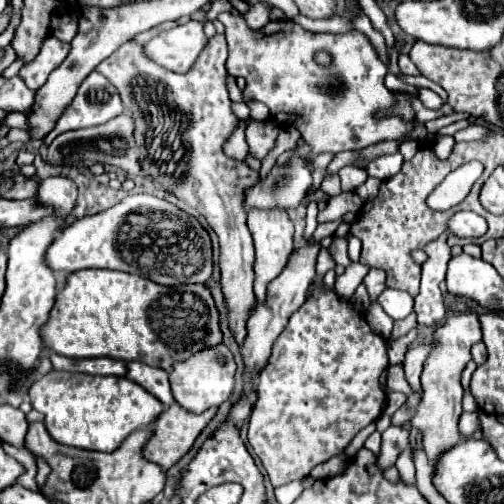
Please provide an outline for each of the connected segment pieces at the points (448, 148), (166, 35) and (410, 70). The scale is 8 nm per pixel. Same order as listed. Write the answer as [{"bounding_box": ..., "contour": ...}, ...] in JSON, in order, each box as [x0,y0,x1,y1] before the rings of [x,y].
[{"bounding_box":[432,137,456,161],"contour":[[[436,137],[434,145],[432,145],[436,159],[440,159],[440,161],[446,161],[446,159],[448,159],[448,155],[452,153],[452,147],[454,147],[454,143],[456,143],[456,141],[454,141],[454,137]]]},{"bounding_box":[144,19,206,73],"contour":[[[192,19],[186,25],[160,31],[144,45],[146,57],[174,73],[186,73],[206,45],[202,25],[204,23],[200,23],[198,19]]]},{"bounding_box":[398,53,420,75],"contour":[[[402,53],[400,57],[398,57],[398,65],[400,65],[400,71],[404,73],[404,75],[420,75],[420,71],[418,71],[418,67],[412,63],[412,59],[406,55],[406,53]]]}]

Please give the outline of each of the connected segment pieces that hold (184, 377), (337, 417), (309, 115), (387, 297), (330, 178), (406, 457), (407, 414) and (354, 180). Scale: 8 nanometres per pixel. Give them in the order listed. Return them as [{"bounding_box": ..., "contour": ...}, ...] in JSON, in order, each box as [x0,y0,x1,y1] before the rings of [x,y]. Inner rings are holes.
[{"bounding_box":[170,343,236,413],"contour":[[[220,343],[216,347],[194,353],[186,361],[174,363],[172,371],[170,371],[170,389],[174,393],[174,399],[186,411],[202,413],[208,407],[218,407],[220,403],[224,403],[230,397],[230,393],[234,389],[234,373],[236,373],[234,357],[228,351],[228,347],[224,343]]]},{"bounding_box":[248,285,386,487],"contour":[[[318,285],[314,295],[290,317],[286,329],[276,339],[272,355],[260,373],[258,401],[248,423],[248,441],[274,487],[308,477],[316,465],[344,453],[358,431],[380,417],[386,393],[378,379],[386,367],[386,339],[372,333],[364,315],[356,313],[350,303]]]},{"bounding_box":[218,13,420,155],"contour":[[[220,13],[218,21],[226,27],[226,41],[228,41],[228,71],[232,75],[240,75],[246,79],[244,87],[244,103],[254,103],[260,101],[270,109],[270,115],[280,123],[296,123],[298,131],[302,137],[310,143],[312,155],[318,153],[338,153],[344,149],[364,149],[368,145],[374,145],[384,139],[400,139],[408,131],[412,130],[420,122],[398,121],[396,117],[384,119],[384,121],[374,121],[374,111],[378,109],[389,109],[394,104],[392,91],[384,85],[384,77],[388,69],[370,39],[360,33],[360,31],[348,31],[348,33],[312,33],[302,29],[298,23],[290,19],[282,21],[270,21],[262,29],[252,31],[242,15],[230,15],[230,13]],[[318,49],[326,49],[332,53],[334,61],[330,67],[320,67],[312,59],[312,55]]]},{"bounding_box":[380,289,414,319],"contour":[[[386,289],[380,295],[380,305],[394,319],[404,319],[412,311],[414,299],[408,293],[402,293],[402,291],[396,291],[396,289]]]},{"bounding_box":[322,175,340,197],"contour":[[[326,175],[324,181],[322,181],[322,191],[326,191],[330,197],[332,195],[338,195],[340,193],[340,185],[338,185],[338,175]]]},{"bounding_box":[396,451,416,485],"contour":[[[404,451],[398,457],[396,469],[400,471],[400,477],[402,477],[402,481],[406,481],[406,485],[416,485],[416,479],[414,479],[414,461],[410,457],[410,451]]]},{"bounding_box":[391,404,416,426],"contour":[[[403,404],[399,410],[397,410],[391,419],[391,424],[401,426],[414,417],[416,409],[408,408],[406,404]]]},{"bounding_box":[338,167,368,193],"contour":[[[342,167],[338,175],[342,179],[342,191],[350,191],[350,193],[356,193],[358,187],[362,187],[364,181],[368,179],[366,171],[358,167]]]}]

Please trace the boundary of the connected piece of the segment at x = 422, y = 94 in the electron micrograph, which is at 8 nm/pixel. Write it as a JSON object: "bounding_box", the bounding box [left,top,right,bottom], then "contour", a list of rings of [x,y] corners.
{"bounding_box":[417,88,443,110],"contour":[[[418,88],[417,94],[422,104],[428,109],[438,110],[443,106],[442,99],[428,88]]]}

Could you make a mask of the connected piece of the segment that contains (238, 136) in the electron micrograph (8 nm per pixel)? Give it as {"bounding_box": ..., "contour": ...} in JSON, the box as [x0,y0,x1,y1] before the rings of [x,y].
{"bounding_box":[224,119,252,159],"contour":[[[242,119],[240,123],[238,123],[238,129],[232,133],[232,137],[226,141],[226,145],[224,145],[224,153],[226,155],[230,155],[232,159],[244,159],[246,157],[246,153],[248,153],[248,145],[246,145],[246,135],[244,135],[244,131],[246,131],[246,127],[250,125],[250,121],[252,119]]]}

